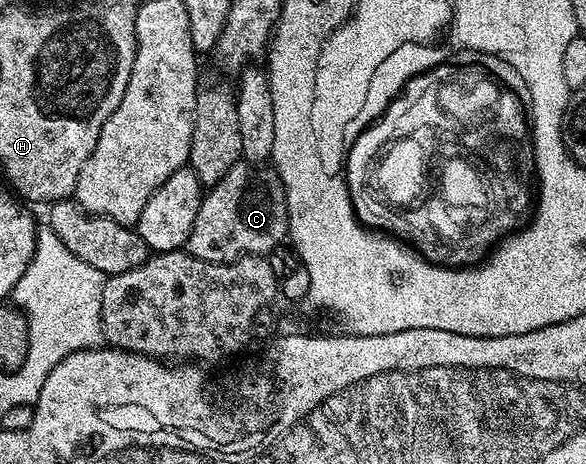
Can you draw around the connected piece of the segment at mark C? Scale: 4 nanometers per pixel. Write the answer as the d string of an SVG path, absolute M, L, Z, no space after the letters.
M245 162L232 166L220 182L209 185L202 207L185 246L185 251L196 258L213 264L231 264L242 256L273 253L287 243L290 215L286 188L273 167Z

